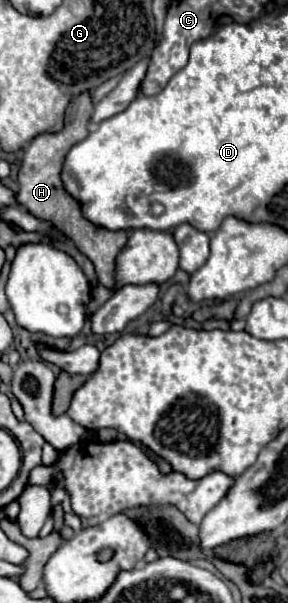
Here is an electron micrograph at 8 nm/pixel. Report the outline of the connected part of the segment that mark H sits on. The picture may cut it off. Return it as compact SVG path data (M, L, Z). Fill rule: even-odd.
M90 91L80 93L78 97L74 97L68 107L66 107L66 125L60 133L56 135L38 135L32 139L32 143L28 145L26 153L24 153L24 161L18 173L18 185L20 191L16 195L18 203L22 203L32 215L52 221L56 225L56 229L66 235L68 239L72 239L76 243L76 247L94 263L96 267L96 275L98 275L98 283L104 285L106 289L114 287L114 269L116 269L116 257L122 251L122 247L128 241L128 231L118 229L118 231L110 231L104 227L94 225L92 221L88 221L82 213L80 201L74 199L62 185L62 165L64 165L64 157L66 153L78 143L82 141L82 137L86 137L88 133L88 123L94 111L94 103L92 103L92 95Z

